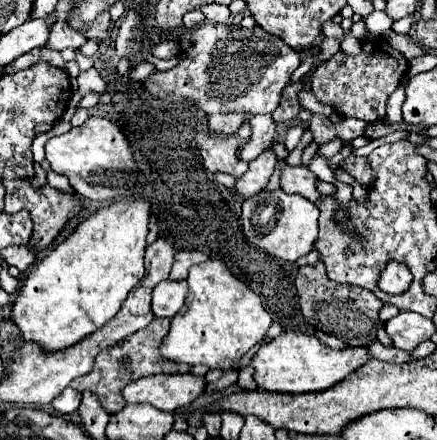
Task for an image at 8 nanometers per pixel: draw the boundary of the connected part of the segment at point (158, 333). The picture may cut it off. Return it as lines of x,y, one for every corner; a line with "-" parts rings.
154,318
154,322
150,322
146,328
134,332
132,336
124,338
122,342
118,342
110,348
104,348
96,356
94,370
86,376
72,380
70,388
78,390
78,392
84,392
84,390
94,392
100,398
100,404
106,408
106,412
116,414
126,406
126,402
122,398
122,388
128,382
136,382
144,376
154,376
154,374
184,374
184,372
190,372
192,366
182,366
178,362
172,362
172,360
166,360
164,356
160,356
158,348
162,344
162,338
168,334
168,330
170,330
170,318

